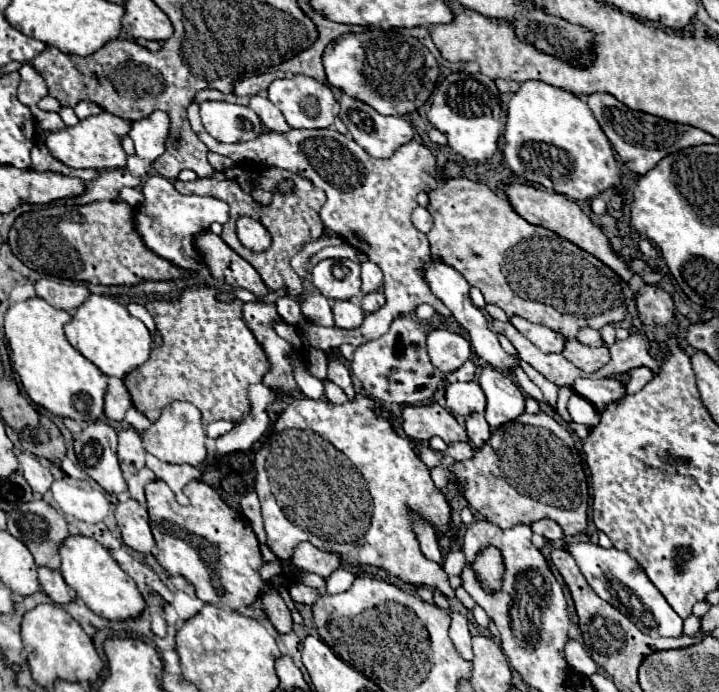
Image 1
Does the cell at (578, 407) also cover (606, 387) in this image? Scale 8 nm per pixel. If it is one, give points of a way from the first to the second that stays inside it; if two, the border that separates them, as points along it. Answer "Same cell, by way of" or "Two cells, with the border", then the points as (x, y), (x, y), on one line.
Two cells, with the border (573, 393), (579, 394), (580, 396), (582, 396), (582, 398), (588, 400), (588, 402), (591, 402), (596, 407), (596, 410), (599, 410), (601, 413)

